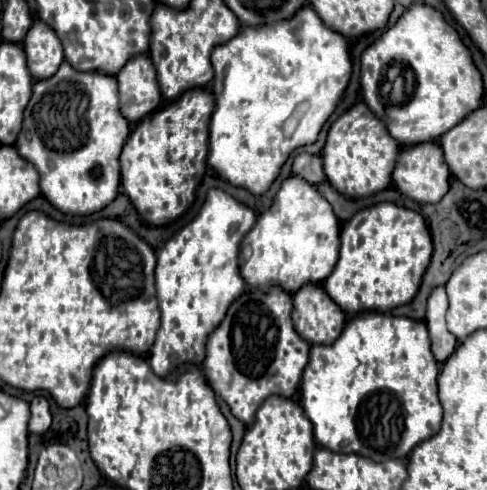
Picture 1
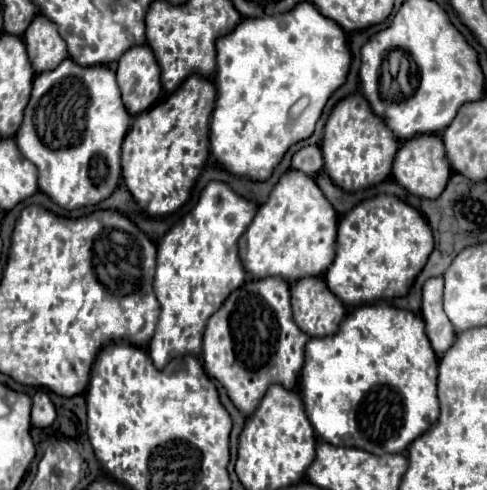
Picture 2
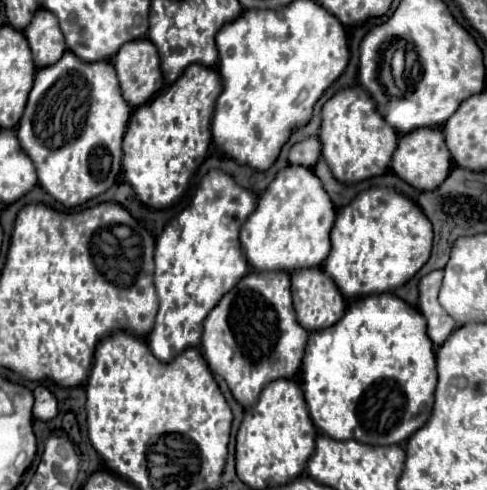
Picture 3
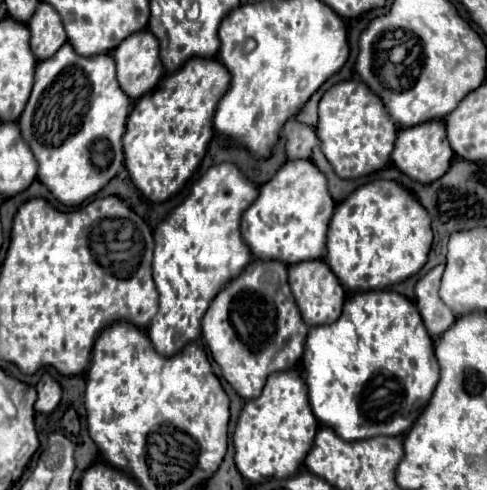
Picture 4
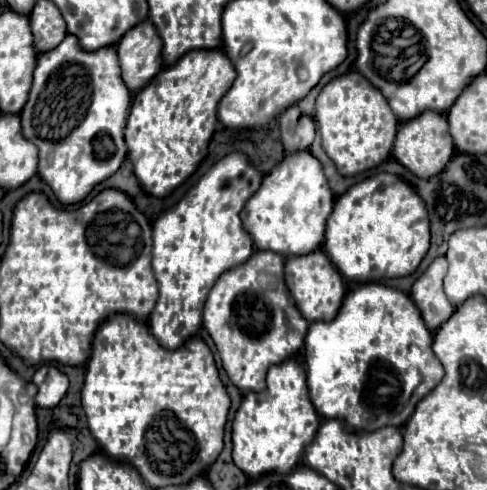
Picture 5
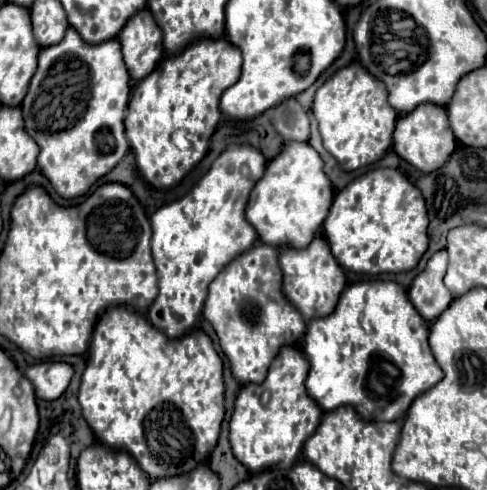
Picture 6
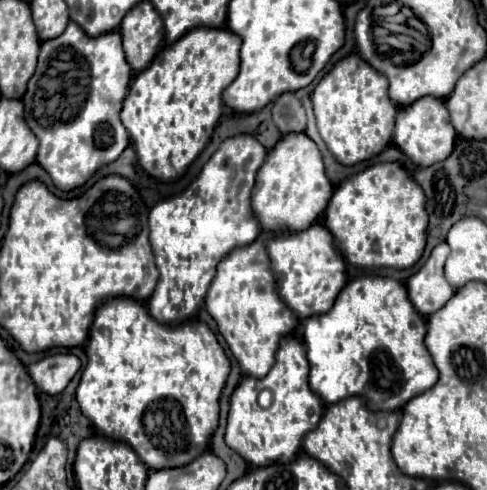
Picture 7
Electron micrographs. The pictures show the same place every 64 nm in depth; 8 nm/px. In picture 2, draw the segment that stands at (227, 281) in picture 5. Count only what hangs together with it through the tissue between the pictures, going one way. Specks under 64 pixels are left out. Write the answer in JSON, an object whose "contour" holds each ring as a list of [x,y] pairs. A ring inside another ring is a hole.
{"contour":[[[270,276],[268,280],[248,280],[238,290],[234,290],[226,302],[220,306],[218,312],[214,312],[206,324],[204,330],[204,344],[202,344],[202,360],[204,370],[210,378],[220,380],[220,384],[226,388],[230,400],[236,404],[240,412],[250,416],[256,406],[260,404],[264,392],[270,384],[282,384],[286,388],[294,388],[298,380],[298,372],[304,364],[304,346],[308,342],[308,336],[300,332],[300,328],[294,324],[292,308],[290,308],[290,286],[286,280],[276,280],[276,276]]]}

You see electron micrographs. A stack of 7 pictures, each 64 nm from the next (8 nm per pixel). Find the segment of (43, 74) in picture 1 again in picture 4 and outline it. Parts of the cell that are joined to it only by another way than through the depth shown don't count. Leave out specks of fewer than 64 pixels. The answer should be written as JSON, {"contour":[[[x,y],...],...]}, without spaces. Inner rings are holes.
{"contour":[[[40,2],[34,16],[28,20],[32,52],[38,60],[46,60],[56,54],[56,50],[68,40],[64,24],[60,24],[60,14],[50,6]]]}

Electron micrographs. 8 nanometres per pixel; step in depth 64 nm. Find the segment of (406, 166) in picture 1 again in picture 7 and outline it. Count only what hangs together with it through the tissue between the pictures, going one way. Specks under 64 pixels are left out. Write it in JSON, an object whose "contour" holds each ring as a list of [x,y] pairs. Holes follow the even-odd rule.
{"contour":[[[424,96],[424,100],[416,100],[412,108],[398,108],[392,142],[414,164],[430,166],[434,162],[446,160],[454,148],[454,140],[456,140],[456,130],[452,128],[444,100],[432,100],[432,96]]]}

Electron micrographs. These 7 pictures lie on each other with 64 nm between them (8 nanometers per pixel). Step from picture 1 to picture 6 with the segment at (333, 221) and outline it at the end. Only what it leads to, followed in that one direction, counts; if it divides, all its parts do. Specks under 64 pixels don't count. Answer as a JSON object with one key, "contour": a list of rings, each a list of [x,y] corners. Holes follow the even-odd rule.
{"contour":[[[308,142],[284,144],[280,154],[266,164],[264,176],[256,182],[246,206],[246,220],[256,228],[262,242],[272,246],[304,248],[318,232],[328,216],[334,190],[322,170],[320,154]]]}

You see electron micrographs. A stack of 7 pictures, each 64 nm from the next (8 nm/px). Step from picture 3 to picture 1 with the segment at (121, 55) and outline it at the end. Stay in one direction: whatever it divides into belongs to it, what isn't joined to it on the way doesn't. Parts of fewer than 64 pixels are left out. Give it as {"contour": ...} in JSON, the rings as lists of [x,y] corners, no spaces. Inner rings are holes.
{"contour":[[[148,54],[132,56],[116,74],[120,88],[120,110],[128,122],[138,122],[162,104],[156,68]]]}

